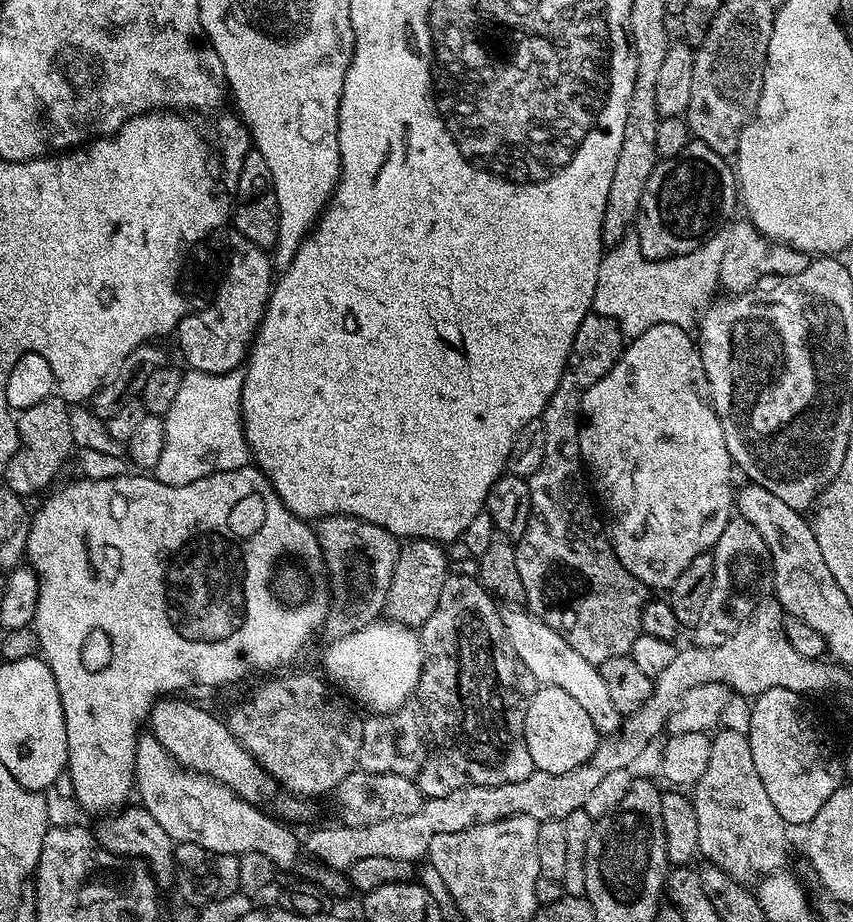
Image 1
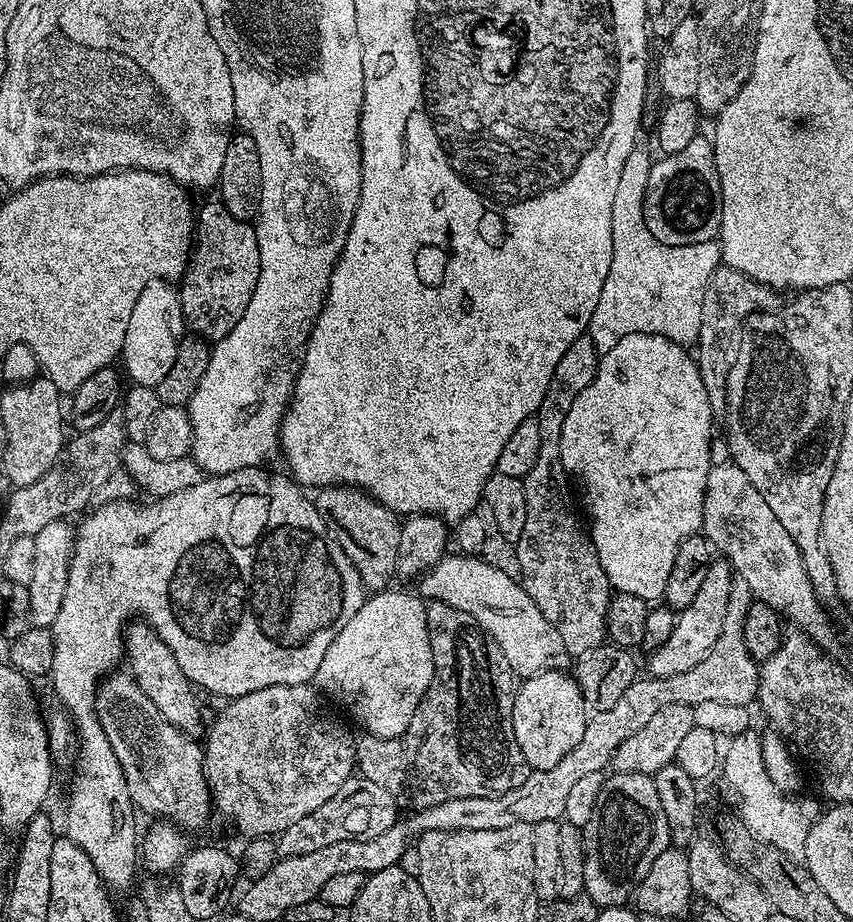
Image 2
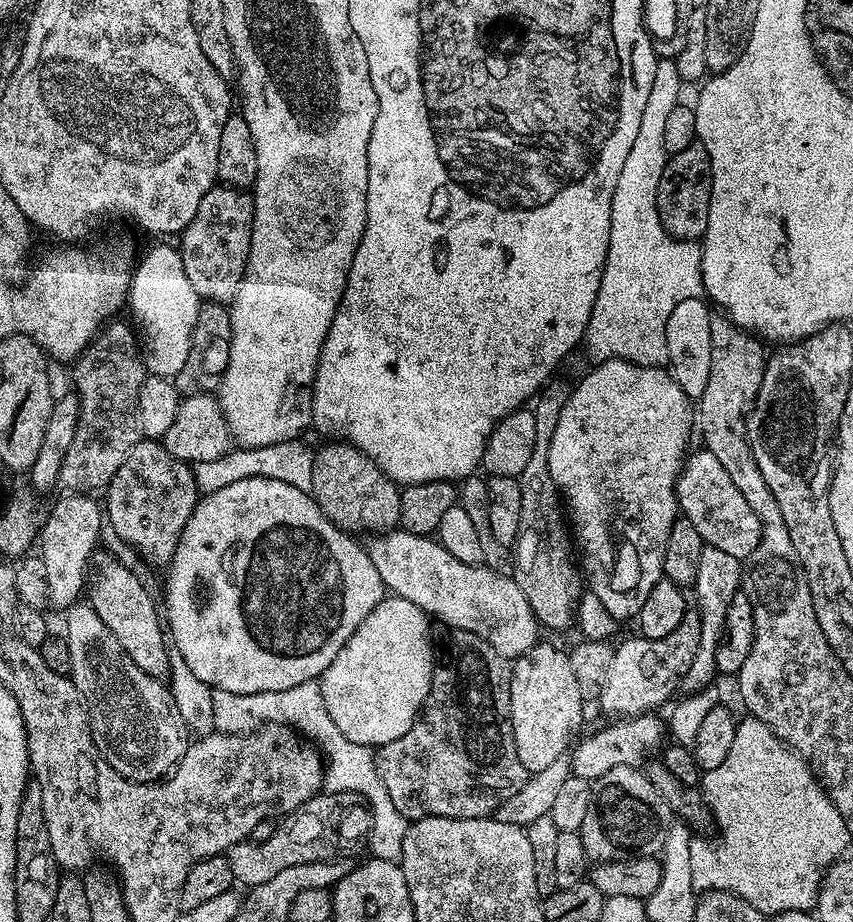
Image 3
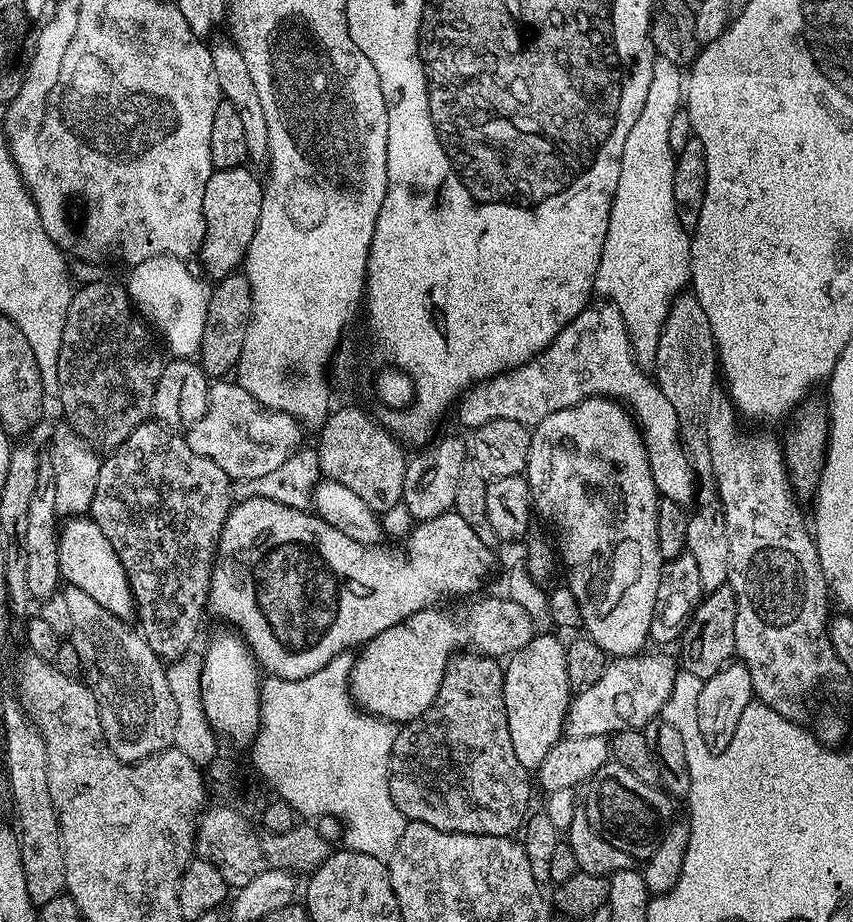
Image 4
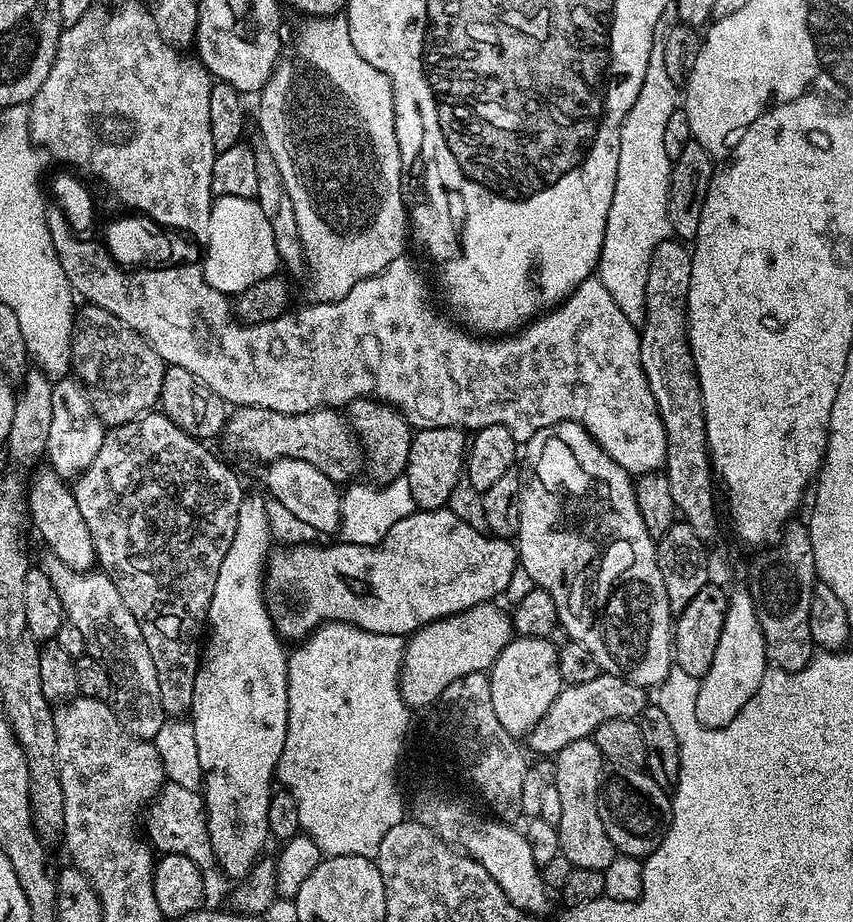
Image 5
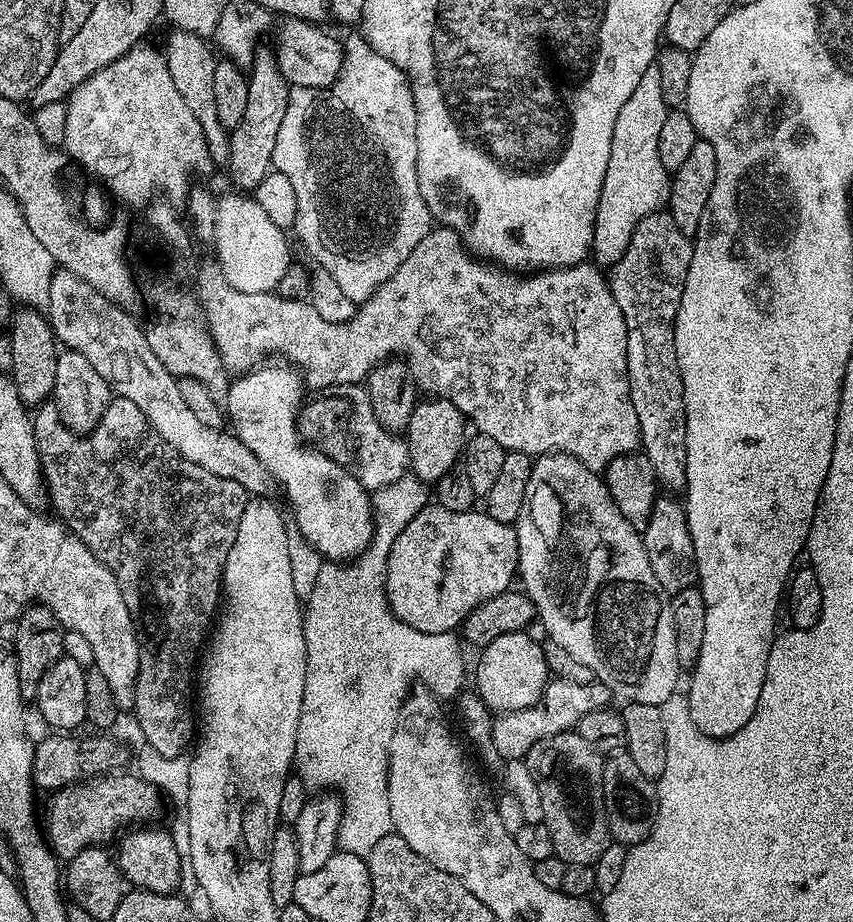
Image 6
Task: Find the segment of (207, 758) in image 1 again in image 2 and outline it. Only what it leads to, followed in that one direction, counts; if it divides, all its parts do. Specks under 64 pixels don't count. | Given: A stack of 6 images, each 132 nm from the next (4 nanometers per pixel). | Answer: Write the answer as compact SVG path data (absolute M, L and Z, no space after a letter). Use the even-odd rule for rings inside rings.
M132 622L125 627L124 646L126 664L127 660L129 664L127 667L131 675L136 677L138 686L142 686L142 694L146 694L150 702L158 706L162 718L166 718L170 726L179 728L190 737L199 737L200 704L196 701L197 693L194 691L192 681L186 678L186 674L182 674L182 666L178 666L178 658L174 658L170 646L166 646L166 642L158 638L156 631L147 622Z

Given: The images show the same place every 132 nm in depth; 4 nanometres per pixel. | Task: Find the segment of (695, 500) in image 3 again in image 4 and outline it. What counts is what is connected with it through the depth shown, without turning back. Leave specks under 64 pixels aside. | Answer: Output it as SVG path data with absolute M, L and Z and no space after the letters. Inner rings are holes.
M600 302L597 308L582 309L557 334L554 342L547 344L530 362L472 385L460 397L454 413L468 430L498 418L535 426L542 418L550 418L550 414L558 414L558 410L566 410L589 396L615 398L626 405L644 437L644 449L657 493L670 502L691 505L698 481L688 451L680 441L674 406L670 406L655 379L637 364L622 316L610 303Z

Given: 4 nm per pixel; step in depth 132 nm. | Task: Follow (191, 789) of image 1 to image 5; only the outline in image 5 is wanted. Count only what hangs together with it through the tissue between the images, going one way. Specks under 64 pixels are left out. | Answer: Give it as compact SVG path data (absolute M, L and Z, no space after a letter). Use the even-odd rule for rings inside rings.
M60 570L52 576L52 581L58 590L58 598L62 598L67 623L78 626L82 633L85 653L102 662L106 674L110 674L110 703L116 721L137 740L155 741L166 719L158 690L158 674L154 670L154 658L150 658L150 650L146 650L142 630L138 630L134 614L126 610L122 594L118 594L114 582L99 570L85 573Z

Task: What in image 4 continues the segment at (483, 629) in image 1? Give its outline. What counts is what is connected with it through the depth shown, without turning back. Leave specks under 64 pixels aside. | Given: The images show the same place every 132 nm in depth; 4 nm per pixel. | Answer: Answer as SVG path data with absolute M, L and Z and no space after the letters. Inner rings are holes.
M475 650L458 651L445 667L441 684L438 686L437 696L430 707L420 716L405 723L394 738L394 750L390 754L388 767L388 781L390 782L390 798L394 798L394 806L404 815L405 821L422 822L426 826L434 826L434 830L446 830L458 834L482 834L483 836L511 836L515 837L524 827L529 815L528 803L532 800L532 784L528 781L529 773L518 762L514 755L514 745L510 743L510 726L506 722L506 702L504 701L504 668L495 656L484 656Z

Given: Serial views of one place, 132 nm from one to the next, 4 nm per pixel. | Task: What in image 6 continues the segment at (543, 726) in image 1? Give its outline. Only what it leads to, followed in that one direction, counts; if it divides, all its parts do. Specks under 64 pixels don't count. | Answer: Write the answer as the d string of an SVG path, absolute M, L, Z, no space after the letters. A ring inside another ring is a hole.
M527 631L502 634L494 642L483 645L480 661L476 664L474 691L493 713L517 712L534 706L542 698L550 673L544 657L544 644L528 636Z

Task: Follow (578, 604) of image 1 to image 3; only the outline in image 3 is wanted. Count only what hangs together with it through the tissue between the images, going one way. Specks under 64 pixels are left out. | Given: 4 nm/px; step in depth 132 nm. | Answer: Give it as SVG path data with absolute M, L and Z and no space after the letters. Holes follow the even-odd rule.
M549 383L534 400L538 438L534 438L534 454L530 454L526 467L518 477L522 490L522 518L518 522L512 552L511 577L518 582L522 594L526 594L530 610L534 610L537 621L545 629L571 629L576 618L576 603L580 601L582 576L574 559L574 544L570 539L562 497L556 491L556 483L550 478L550 438L554 434L554 426L558 426L558 414L562 414L562 406L566 406L570 391L569 385L556 383Z

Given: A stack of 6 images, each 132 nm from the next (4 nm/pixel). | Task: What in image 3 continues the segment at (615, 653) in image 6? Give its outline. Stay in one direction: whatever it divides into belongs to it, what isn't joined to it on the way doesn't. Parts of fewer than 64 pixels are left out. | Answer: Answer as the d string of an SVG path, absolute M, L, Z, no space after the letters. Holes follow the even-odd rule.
M602 360L599 361L592 369L577 382L568 393L568 401L566 406L562 406L562 414L558 414L558 426L554 426L554 434L550 438L550 446L548 447L548 461L550 462L550 478L556 483L556 491L560 493L561 497L566 501L566 512L570 517L570 532L574 537L575 547L578 549L578 564L582 569L583 579L586 581L587 591L593 592L600 599L600 605L607 610L609 616L613 616L617 622L624 622L624 619L635 617L639 612L642 602L646 602L646 594L650 594L650 590L654 590L654 586L662 579L664 570L664 555L666 554L666 538L670 538L670 526L674 526L674 522L678 518L678 505L676 502L676 480L680 477L680 469L684 467L686 459L686 451L684 447L688 444L688 435L694 432L694 404L691 399L681 390L678 382L673 378L672 373L665 370L663 367L659 368L644 368L640 364L631 364L628 360Z

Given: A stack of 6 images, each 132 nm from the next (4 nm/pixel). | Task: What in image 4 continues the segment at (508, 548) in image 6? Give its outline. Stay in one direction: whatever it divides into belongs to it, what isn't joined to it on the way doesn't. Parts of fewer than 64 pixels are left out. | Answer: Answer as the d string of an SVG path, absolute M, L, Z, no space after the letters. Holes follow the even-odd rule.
M250 497L248 500L233 503L232 510L228 513L224 523L220 541L216 543L216 559L212 562L212 577L208 587L206 608L211 615L213 612L218 619L225 620L228 623L225 625L235 626L238 629L239 635L244 637L248 643L248 649L256 657L256 663L267 675L287 680L306 678L310 674L314 674L314 670L322 670L322 666L329 664L339 652L359 649L384 630L410 618L416 611L437 607L443 596L468 596L471 592L478 591L487 582L497 554L486 546L486 542L482 542L482 538L478 538L478 534L474 534L474 529L454 510L442 514L438 518L419 521L408 533L406 543L408 543L408 552L396 553L384 548L385 546L363 545L362 542L354 542L353 539L336 530L334 526L330 526L330 523L316 515L315 511L292 509L290 506L272 501L270 498Z

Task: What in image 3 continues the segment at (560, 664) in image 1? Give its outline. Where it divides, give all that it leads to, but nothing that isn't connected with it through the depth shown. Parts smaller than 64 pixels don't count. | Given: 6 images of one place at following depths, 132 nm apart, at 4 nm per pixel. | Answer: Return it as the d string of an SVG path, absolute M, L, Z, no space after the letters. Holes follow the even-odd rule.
M388 530L383 534L373 535L369 540L371 541L367 541L366 551L372 563L374 563L374 568L382 578L385 589L393 596L401 596L409 602L414 602L414 605L426 612L433 621L437 622L437 620L441 620L444 626L448 628L457 628L458 630L466 630L467 632L478 634L478 638L482 638L490 646L494 646L494 650L498 650L498 654L502 654L504 659L509 662L515 661L517 656L526 654L526 650L530 650L538 643L539 636L536 635L542 632L541 625L536 619L534 610L530 610L530 602L526 602L526 594L522 594L518 582L513 580L511 576L504 576L502 573L493 570L493 568L485 568L483 563L467 564L466 562L458 562L458 558L454 558L454 554L450 554L450 550L442 547L439 539L432 536L419 536L418 534L410 534L403 530Z

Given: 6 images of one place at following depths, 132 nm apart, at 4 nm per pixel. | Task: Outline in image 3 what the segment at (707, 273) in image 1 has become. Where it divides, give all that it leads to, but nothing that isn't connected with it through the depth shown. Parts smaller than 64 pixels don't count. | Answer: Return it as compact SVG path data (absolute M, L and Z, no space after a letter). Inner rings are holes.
M657 59L654 86L650 86L646 106L642 109L638 135L630 145L622 174L618 174L618 186L614 186L606 266L602 270L598 298L594 298L594 310L590 310L590 322L582 341L583 347L588 347L592 362L628 360L644 368L667 365L667 319L680 302L704 296L700 244L694 240L675 240L659 226L648 229L640 213L640 208L651 209L656 202L658 182L669 158L663 146L665 123L670 110L681 103L680 88L682 81L675 59Z

